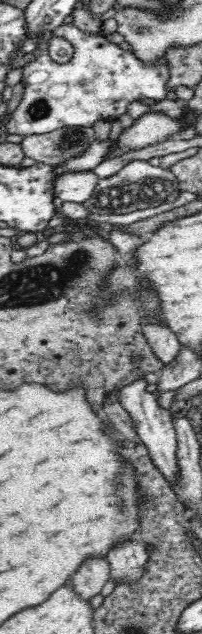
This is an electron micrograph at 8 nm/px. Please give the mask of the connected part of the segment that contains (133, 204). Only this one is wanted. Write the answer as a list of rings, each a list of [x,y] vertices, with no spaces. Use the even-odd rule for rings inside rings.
[[[133,160],[114,175],[100,178],[92,195],[81,203],[81,206],[89,213],[98,213],[98,215],[126,215],[138,209],[172,203],[176,201],[180,192],[178,180],[170,169],[164,169],[160,165],[152,166],[146,160]]]

